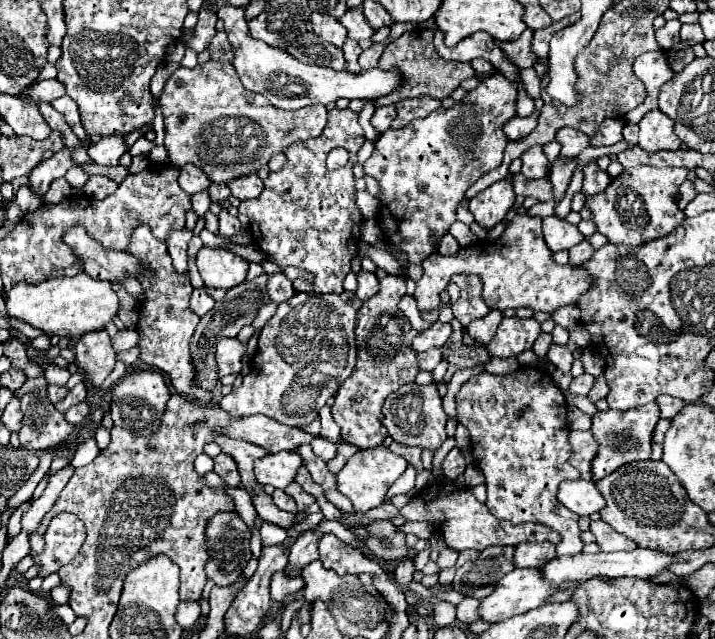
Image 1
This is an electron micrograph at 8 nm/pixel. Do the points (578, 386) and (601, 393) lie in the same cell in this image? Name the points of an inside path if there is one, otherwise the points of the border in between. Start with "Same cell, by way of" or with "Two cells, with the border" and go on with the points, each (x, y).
Two cells, with the border (587, 396), (589, 394), (589, 391), (593, 388), (593, 385), (596, 383), (596, 378)

